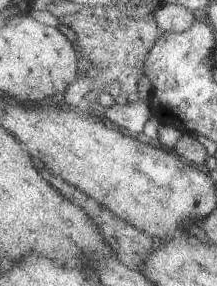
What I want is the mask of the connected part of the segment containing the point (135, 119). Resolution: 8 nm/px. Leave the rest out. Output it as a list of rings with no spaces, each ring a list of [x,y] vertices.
[[[121,101],[105,109],[105,120],[109,124],[121,127],[131,134],[141,134],[154,113],[150,108],[149,102],[133,103]]]

